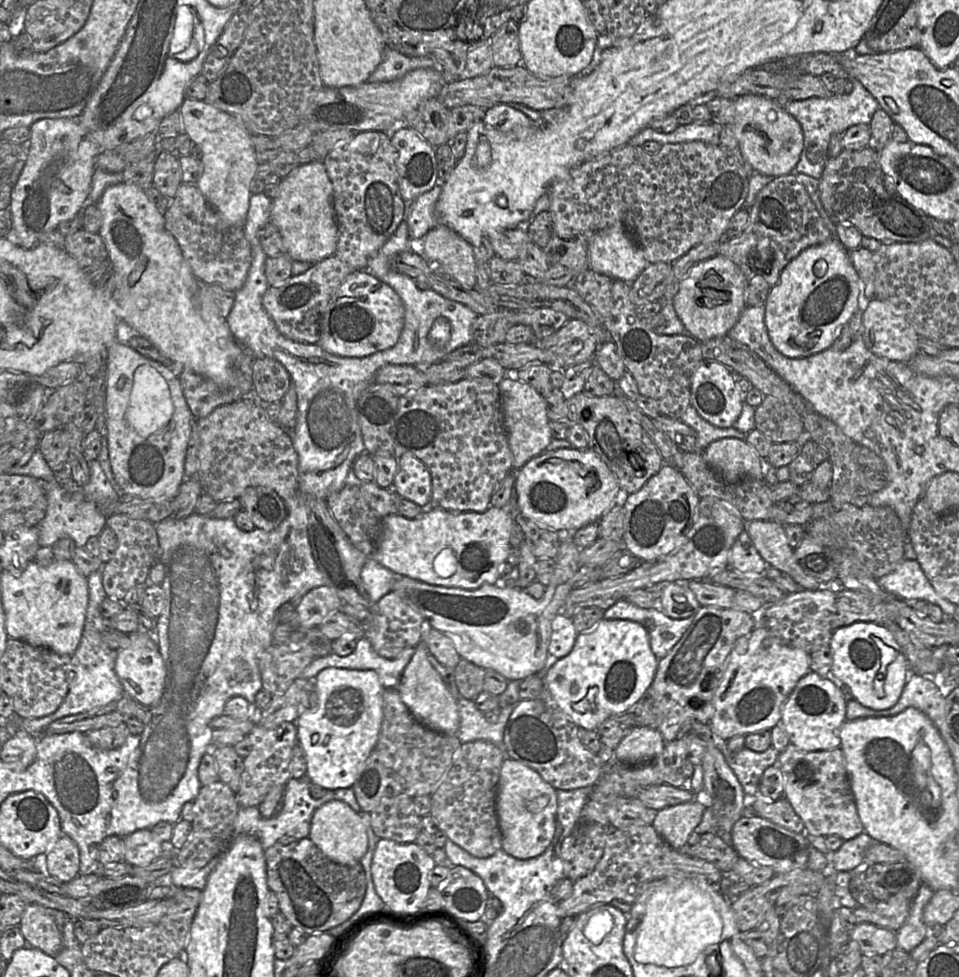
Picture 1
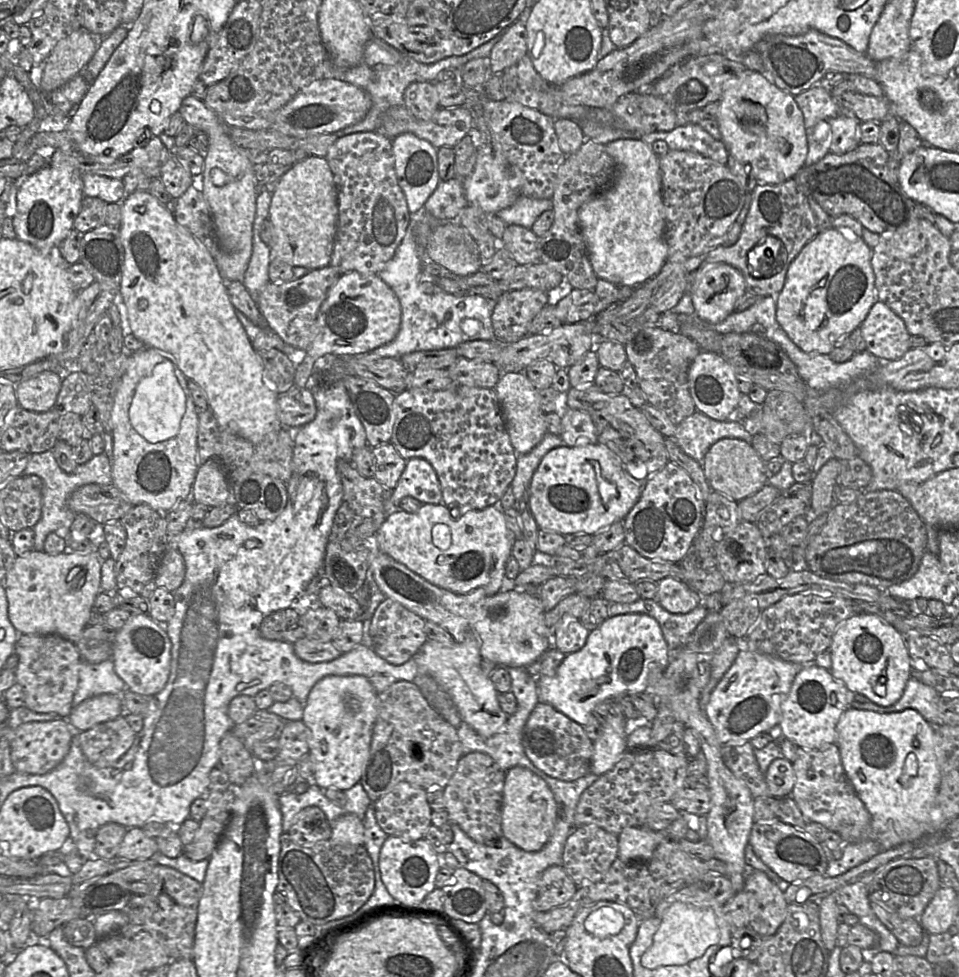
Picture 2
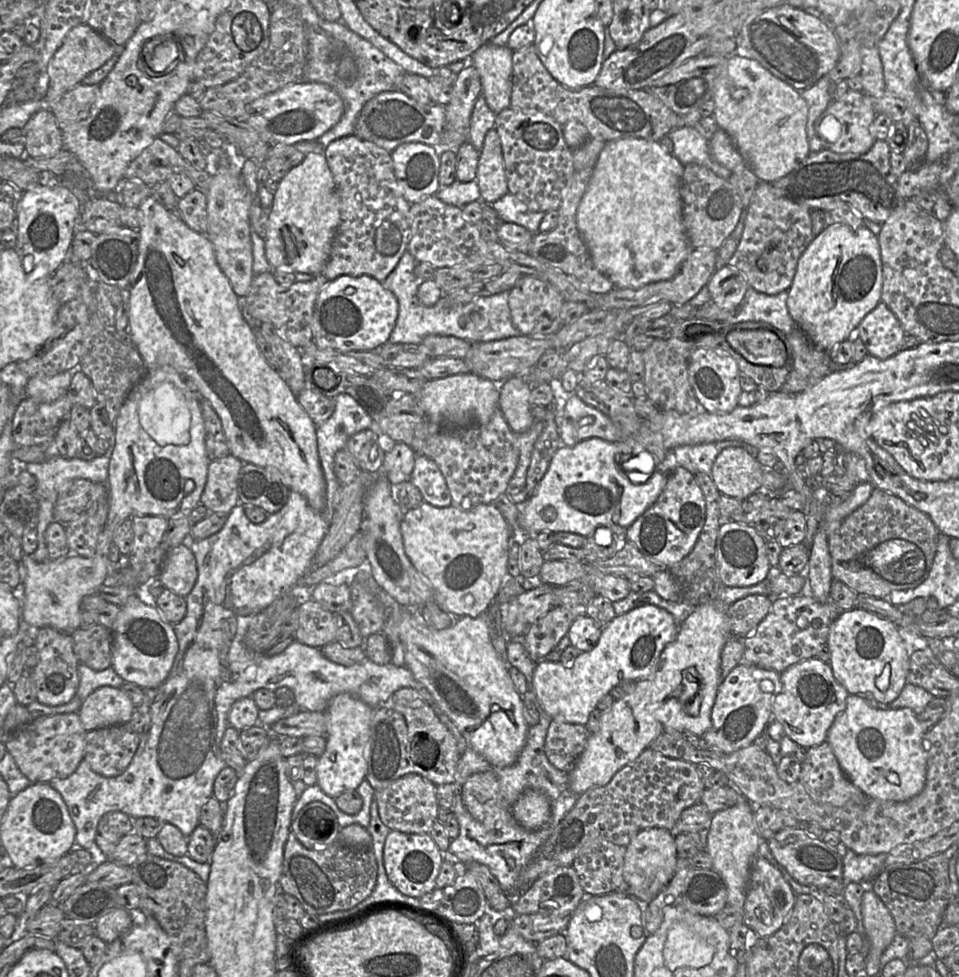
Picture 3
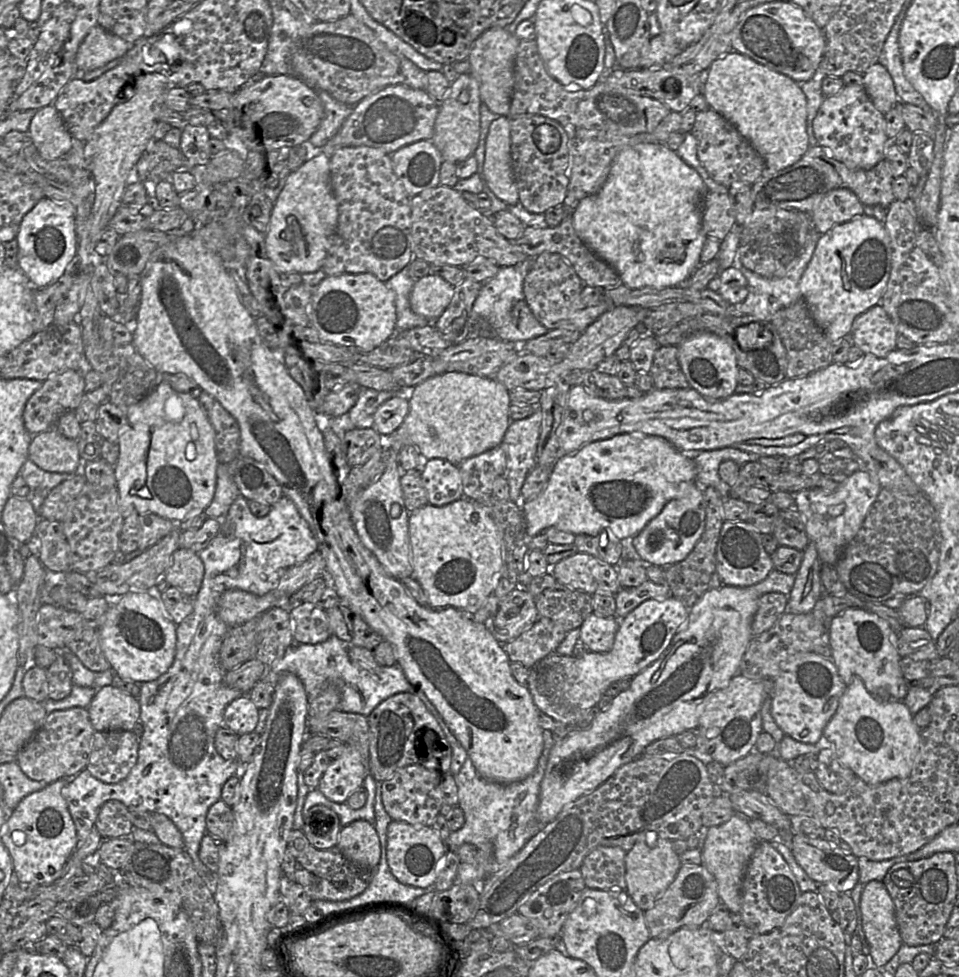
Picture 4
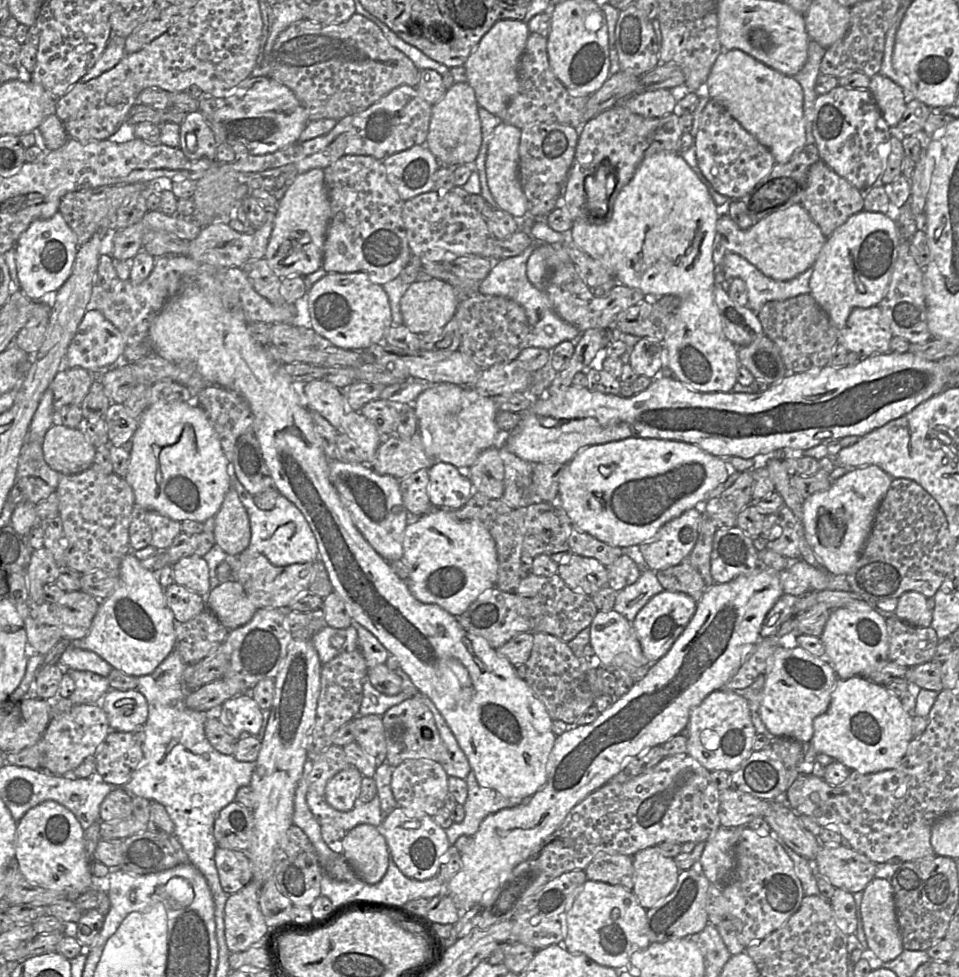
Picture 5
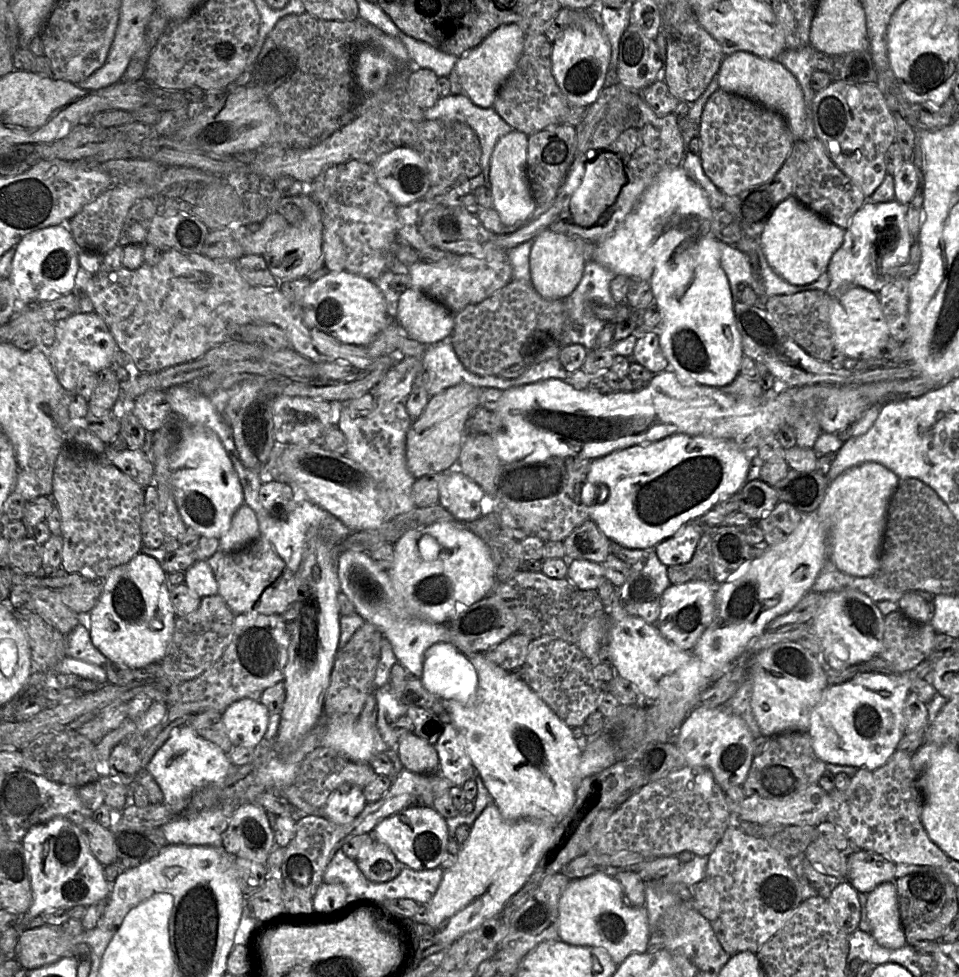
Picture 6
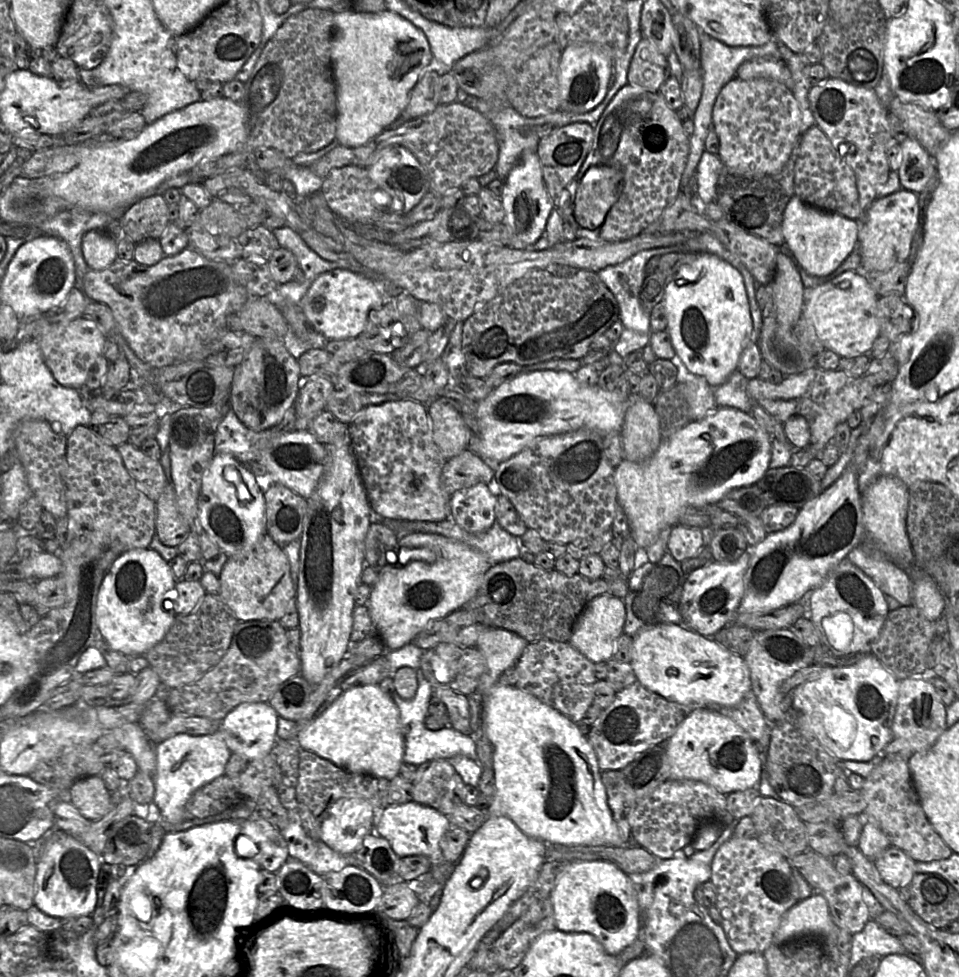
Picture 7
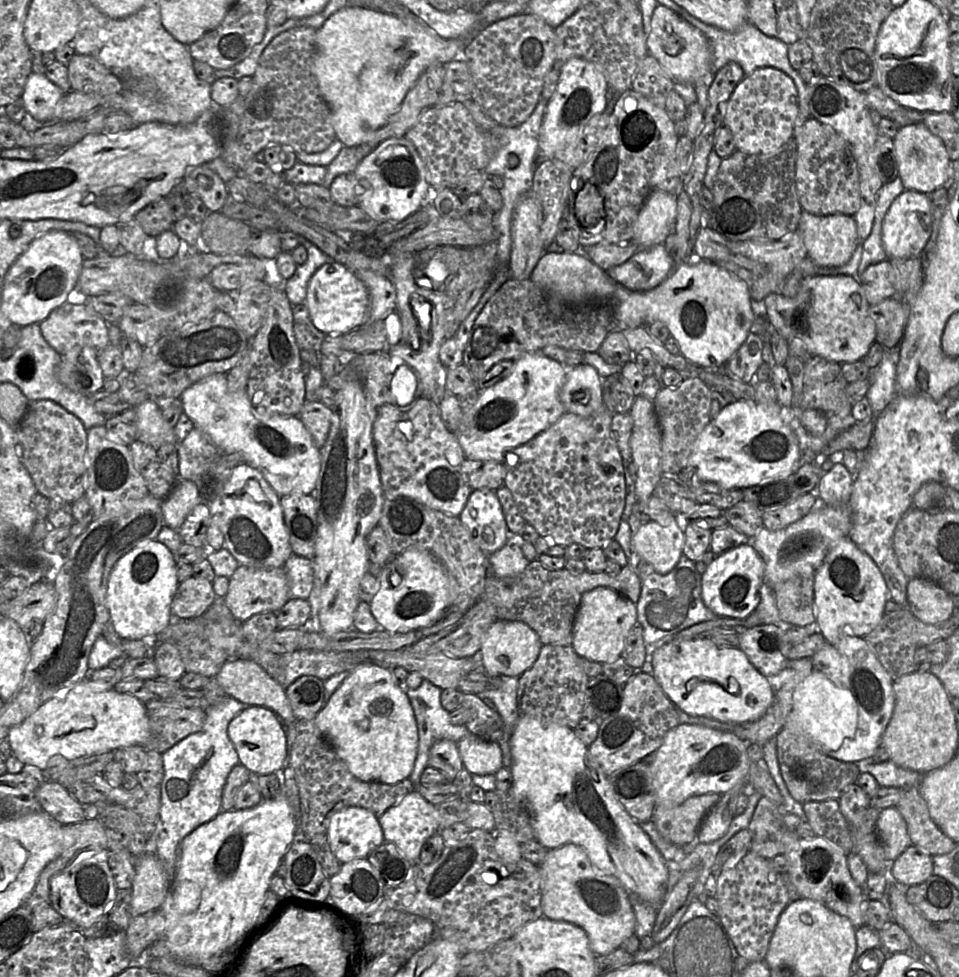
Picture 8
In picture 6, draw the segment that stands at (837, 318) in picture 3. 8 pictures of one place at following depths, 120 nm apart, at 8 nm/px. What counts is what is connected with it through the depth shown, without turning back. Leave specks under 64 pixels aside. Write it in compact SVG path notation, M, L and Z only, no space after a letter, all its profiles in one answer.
M895 199L873 203L866 200L854 214L840 248L833 254L826 273L830 277L829 295L840 292L847 286L860 286L874 293L896 277L896 269L906 262L913 238L907 222L907 205Z

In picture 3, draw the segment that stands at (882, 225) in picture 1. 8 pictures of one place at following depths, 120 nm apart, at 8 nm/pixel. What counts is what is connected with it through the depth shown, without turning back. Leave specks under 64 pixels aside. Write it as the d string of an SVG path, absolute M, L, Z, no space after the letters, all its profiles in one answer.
M876 140L872 147L862 154L839 154L823 149L809 155L786 176L771 183L773 192L778 197L786 198L811 210L826 212L838 205L848 205L862 217L875 223L883 224L897 212L902 212L906 200L899 192L898 177L893 174L890 166L890 147L886 140Z

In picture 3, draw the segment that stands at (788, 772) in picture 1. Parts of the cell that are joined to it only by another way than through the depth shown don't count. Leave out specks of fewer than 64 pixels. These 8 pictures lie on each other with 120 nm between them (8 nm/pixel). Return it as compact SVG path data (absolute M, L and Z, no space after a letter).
M828 742L807 749L798 781L820 804L842 807L868 803L869 798L842 771Z

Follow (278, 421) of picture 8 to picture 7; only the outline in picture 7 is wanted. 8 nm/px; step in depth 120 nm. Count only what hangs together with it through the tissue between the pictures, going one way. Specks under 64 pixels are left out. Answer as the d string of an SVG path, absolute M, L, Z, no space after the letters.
M292 430L273 437L264 449L262 463L266 473L255 475L263 491L272 483L279 483L308 499L318 487L329 460L328 447L320 443L308 430Z

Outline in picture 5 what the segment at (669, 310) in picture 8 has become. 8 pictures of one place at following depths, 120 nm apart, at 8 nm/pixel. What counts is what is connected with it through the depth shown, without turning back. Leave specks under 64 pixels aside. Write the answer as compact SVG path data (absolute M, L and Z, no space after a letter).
M662 151L645 158L636 169L630 182L625 185L618 194L611 219L604 224L594 224L588 220L576 220L573 222L569 238L576 246L587 253L590 257L601 263L613 276L616 283L622 283L630 288L644 293L646 298L658 298L664 295L674 295L680 299L676 314L671 318L668 330L662 346L664 350L665 367L675 378L689 388L699 392L730 392L737 381L737 373L740 368L738 360L738 346L731 342L724 334L719 309L714 300L715 268L713 260L714 240L716 237L716 222L718 219L717 207L707 189L698 178L696 173L685 162L680 153Z

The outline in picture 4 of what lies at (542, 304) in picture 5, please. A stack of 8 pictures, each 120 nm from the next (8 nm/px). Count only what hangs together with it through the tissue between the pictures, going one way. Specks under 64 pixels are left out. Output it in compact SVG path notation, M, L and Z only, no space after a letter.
M526 258L514 266L499 268L494 277L482 284L471 310L470 337L494 337L520 345L549 331L535 318L525 301L523 284L530 269L531 258Z

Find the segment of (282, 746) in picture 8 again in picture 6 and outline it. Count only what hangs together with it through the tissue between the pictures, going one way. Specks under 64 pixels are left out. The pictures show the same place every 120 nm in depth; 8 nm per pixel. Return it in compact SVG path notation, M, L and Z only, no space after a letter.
M243 698L228 706L222 720L233 747L256 748L269 723L270 712L259 700Z

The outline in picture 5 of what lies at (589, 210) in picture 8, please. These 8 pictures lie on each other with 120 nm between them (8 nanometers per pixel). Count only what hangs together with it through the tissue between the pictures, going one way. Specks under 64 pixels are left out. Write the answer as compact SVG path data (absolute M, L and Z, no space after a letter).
M604 160L593 174L587 176L584 187L586 205L592 213L592 220L588 222L598 223L609 207L609 199L616 188L616 176L610 162Z

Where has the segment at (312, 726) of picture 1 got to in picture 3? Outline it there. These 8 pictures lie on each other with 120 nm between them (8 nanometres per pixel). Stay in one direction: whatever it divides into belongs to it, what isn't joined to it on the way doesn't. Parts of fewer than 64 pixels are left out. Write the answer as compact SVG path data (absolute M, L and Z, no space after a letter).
M340 693L330 700L324 711L327 725L326 749L317 758L316 784L332 798L349 790L357 790L366 777L371 710L359 698L349 693Z

